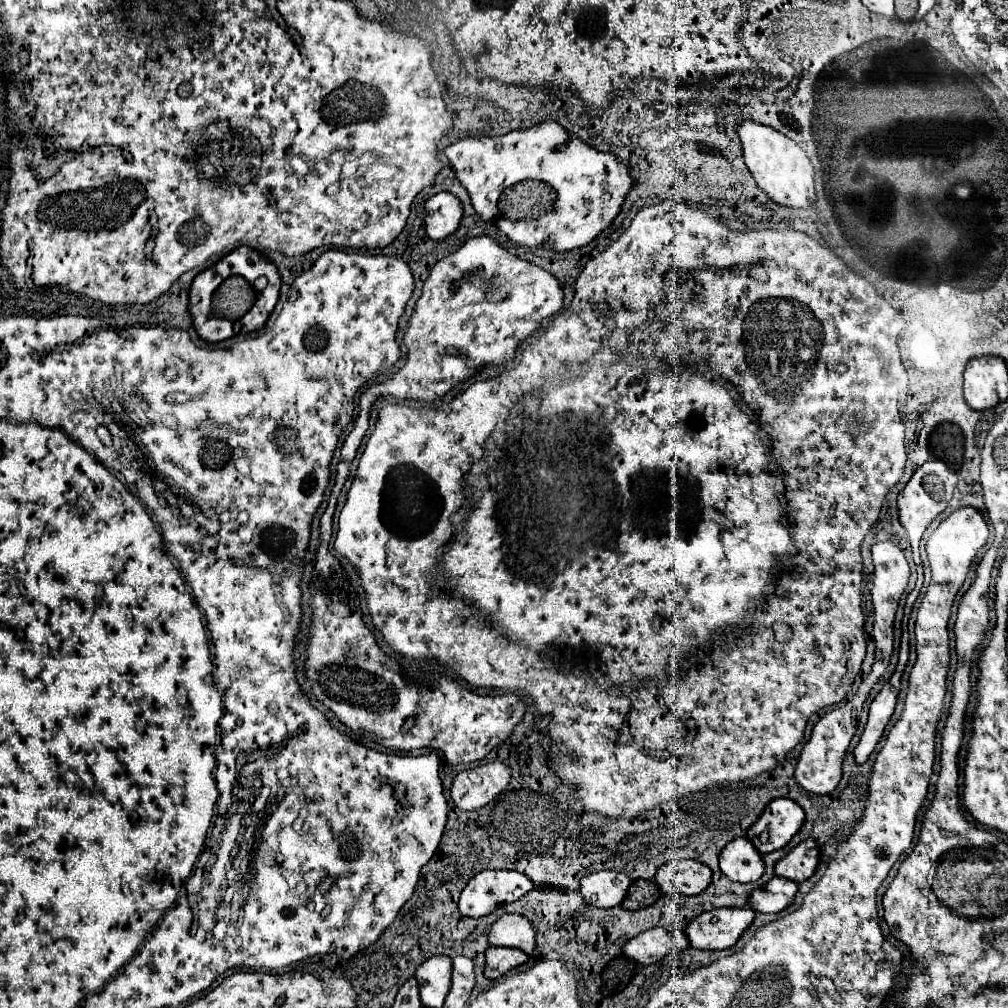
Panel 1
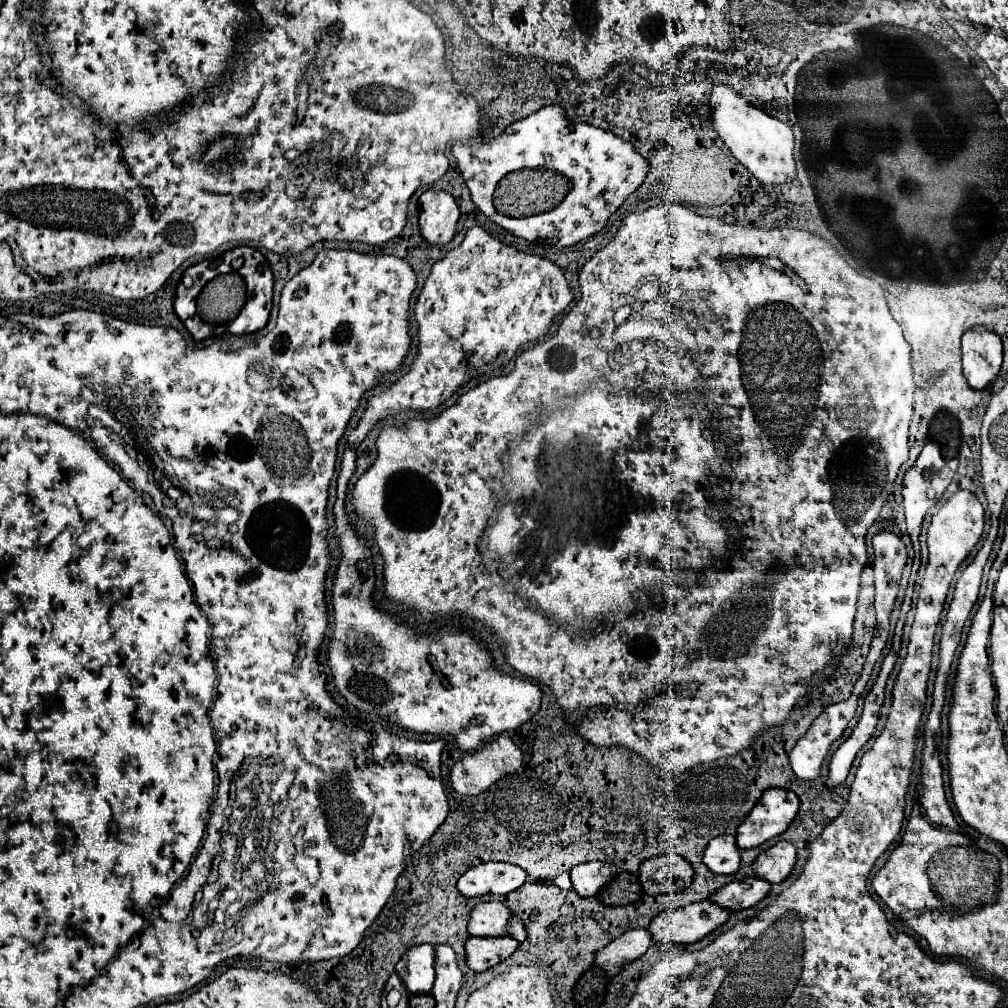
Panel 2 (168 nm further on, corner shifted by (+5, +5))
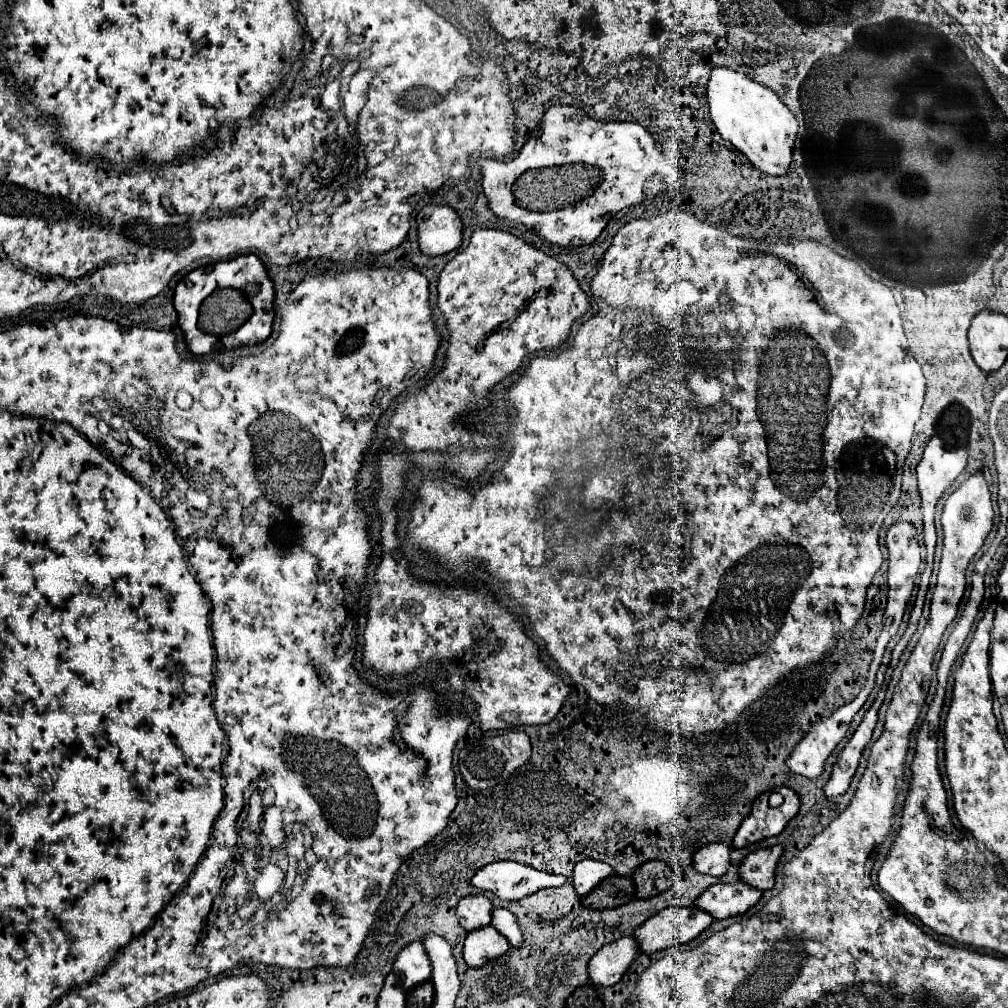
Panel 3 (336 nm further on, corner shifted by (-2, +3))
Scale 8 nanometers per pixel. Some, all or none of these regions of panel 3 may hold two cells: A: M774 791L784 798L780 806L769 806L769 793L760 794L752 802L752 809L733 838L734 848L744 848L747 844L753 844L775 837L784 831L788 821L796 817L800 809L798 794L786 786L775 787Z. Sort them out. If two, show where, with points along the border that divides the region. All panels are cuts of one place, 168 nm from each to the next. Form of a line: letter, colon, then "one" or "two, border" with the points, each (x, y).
A: one

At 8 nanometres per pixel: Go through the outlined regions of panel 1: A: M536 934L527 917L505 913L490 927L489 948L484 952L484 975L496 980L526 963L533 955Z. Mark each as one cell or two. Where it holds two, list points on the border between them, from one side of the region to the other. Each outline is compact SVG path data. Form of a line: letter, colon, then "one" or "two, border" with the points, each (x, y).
A: two, border (489, 946), (499, 945), (519, 948), (528, 956)

